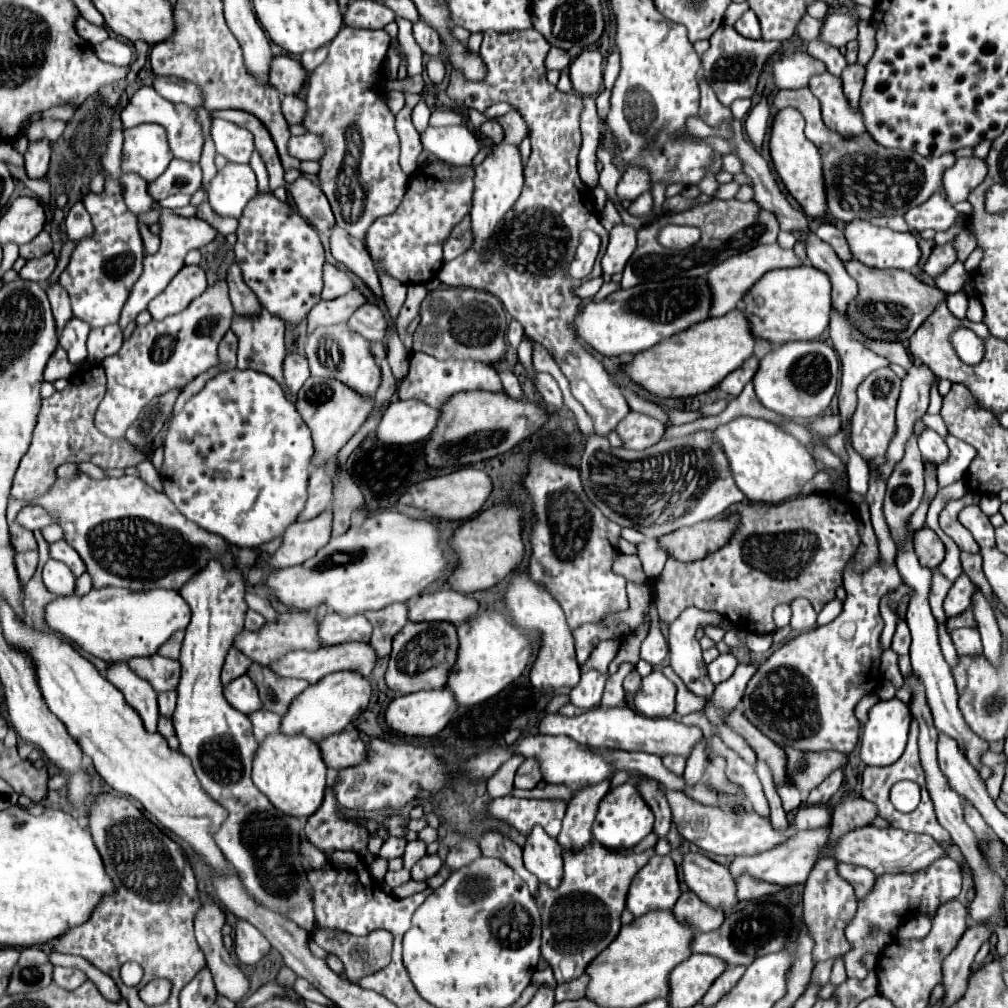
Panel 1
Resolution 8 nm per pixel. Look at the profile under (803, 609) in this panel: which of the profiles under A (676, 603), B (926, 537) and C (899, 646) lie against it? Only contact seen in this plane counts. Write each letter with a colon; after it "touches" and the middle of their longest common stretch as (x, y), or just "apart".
A: touches (806, 600)
B: apart
C: apart

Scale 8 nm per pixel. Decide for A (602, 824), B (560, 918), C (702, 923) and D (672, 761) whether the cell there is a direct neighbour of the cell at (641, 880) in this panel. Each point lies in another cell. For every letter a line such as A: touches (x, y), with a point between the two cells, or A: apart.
A: apart
B: touches (633, 878)
C: touches (676, 901)
D: apart

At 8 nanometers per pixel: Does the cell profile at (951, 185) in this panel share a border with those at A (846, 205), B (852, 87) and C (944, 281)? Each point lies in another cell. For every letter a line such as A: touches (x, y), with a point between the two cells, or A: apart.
A: touches (942, 173)
B: apart
C: apart

